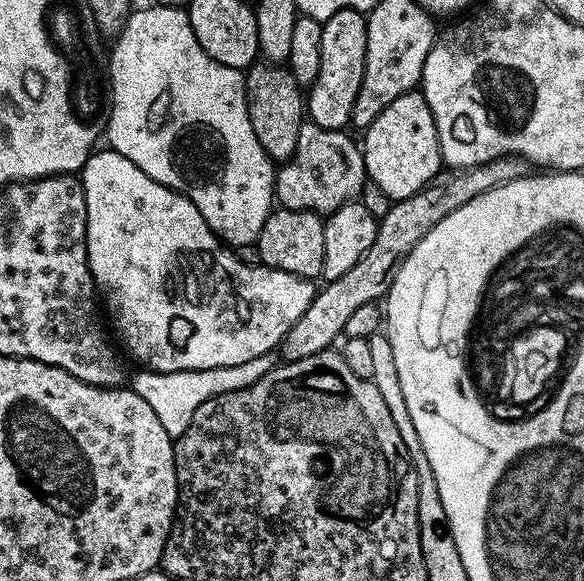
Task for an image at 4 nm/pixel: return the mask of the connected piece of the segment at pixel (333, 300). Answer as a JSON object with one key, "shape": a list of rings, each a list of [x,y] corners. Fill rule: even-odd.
{"shape":[[[503,155],[482,165],[441,169],[436,178],[418,193],[395,200],[389,206],[386,217],[377,222],[374,245],[370,245],[370,249],[362,253],[358,265],[342,273],[342,277],[327,280],[323,284],[325,287],[321,286],[317,290],[314,301],[310,301],[310,309],[306,309],[306,313],[302,313],[302,317],[298,317],[298,321],[289,329],[282,344],[283,358],[293,363],[302,357],[329,350],[336,339],[344,334],[344,326],[354,309],[362,309],[362,305],[383,300],[387,296],[396,271],[416,248],[418,241],[422,241],[422,237],[430,233],[434,225],[438,225],[438,221],[454,213],[454,209],[466,205],[466,201],[474,201],[474,197],[490,189],[501,187],[510,181],[518,181],[529,174],[529,171],[530,164],[522,156]]]}

